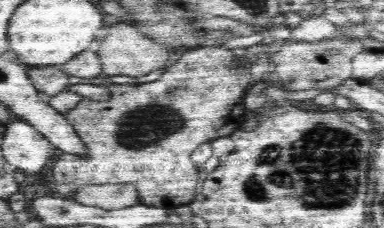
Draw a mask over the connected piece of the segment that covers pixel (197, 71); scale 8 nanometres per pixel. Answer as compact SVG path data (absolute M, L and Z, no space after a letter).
M204 43L194 48L184 49L177 53L175 59L167 66L165 72L159 79L153 82L147 82L141 85L124 85L124 84L106 84L108 91L110 91L110 100L104 102L98 102L86 97L82 97L82 100L76 104L72 110L65 112L63 115L66 120L74 127L76 134L84 141L84 145L88 147L88 156L76 156L75 154L62 153L58 160L54 164L52 175L54 177L54 184L56 184L57 194L61 196L72 198L75 194L75 190L81 186L86 185L99 185L99 184L134 184L136 189L140 191L140 203L150 206L165 206L166 208L178 207L180 205L190 205L194 202L196 195L199 191L199 176L198 165L193 162L162 162L162 160L180 160L180 158L190 158L190 154L204 142L211 142L216 138L222 138L222 136L231 136L233 132L240 129L240 125L244 122L244 114L246 114L246 108L244 107L243 99L245 97L246 88L252 80L250 75L251 68L249 66L242 66L239 68L238 55L240 52L234 49L226 49L216 44Z

